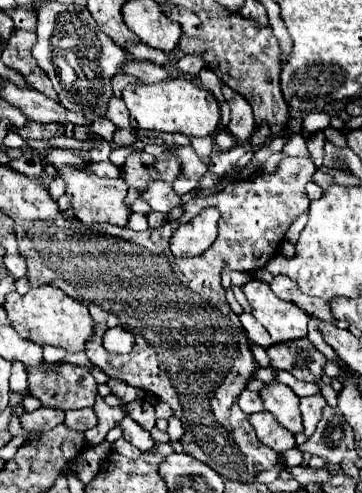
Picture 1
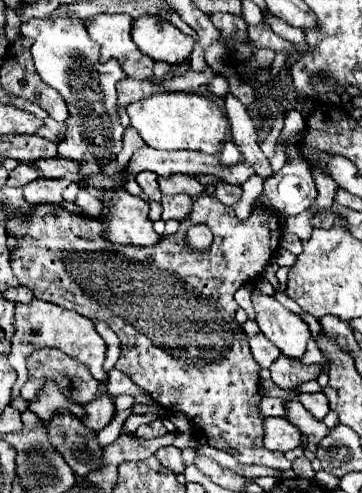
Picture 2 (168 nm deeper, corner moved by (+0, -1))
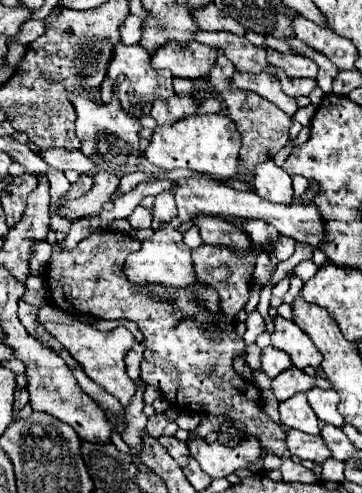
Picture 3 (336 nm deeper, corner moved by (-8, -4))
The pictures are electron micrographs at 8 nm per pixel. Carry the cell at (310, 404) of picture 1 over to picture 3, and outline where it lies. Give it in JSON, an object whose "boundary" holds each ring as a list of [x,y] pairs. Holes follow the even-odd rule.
{"boundary":[[[312,388],[312,390],[306,392],[306,396],[308,396],[308,402],[310,402],[312,410],[316,412],[316,416],[324,424],[332,424],[332,426],[338,426],[338,428],[344,426],[344,418],[338,412],[340,396],[338,396],[338,392],[334,388],[328,388],[328,390]]]}

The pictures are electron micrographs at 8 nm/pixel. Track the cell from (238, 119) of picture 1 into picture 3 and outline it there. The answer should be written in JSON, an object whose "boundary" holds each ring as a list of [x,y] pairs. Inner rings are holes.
{"boundary":[[[264,162],[256,166],[254,170],[254,192],[260,198],[266,198],[268,202],[286,204],[290,206],[294,202],[294,190],[292,190],[292,178],[278,168],[274,162]]]}

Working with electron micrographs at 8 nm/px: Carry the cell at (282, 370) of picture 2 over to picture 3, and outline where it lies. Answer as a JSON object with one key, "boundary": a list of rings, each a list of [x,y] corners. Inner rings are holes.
{"boundary":[[[294,366],[290,370],[284,370],[272,380],[272,392],[278,402],[284,402],[286,398],[298,392],[308,392],[310,388],[314,388],[314,376],[308,376],[306,372]]]}

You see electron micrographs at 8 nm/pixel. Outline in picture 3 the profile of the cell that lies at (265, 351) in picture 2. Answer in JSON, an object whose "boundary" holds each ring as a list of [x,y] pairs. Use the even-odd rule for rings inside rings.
{"boundary":[[[268,346],[262,350],[262,370],[270,376],[270,378],[276,378],[280,372],[288,370],[292,366],[288,354],[276,350],[274,346]]]}

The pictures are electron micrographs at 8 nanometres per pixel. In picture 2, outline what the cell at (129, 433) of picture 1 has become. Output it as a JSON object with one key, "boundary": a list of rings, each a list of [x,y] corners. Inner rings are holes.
{"boundary":[[[160,447],[156,453],[154,453],[164,467],[170,467],[174,473],[182,473],[184,471],[184,463],[182,463],[182,457],[180,457],[180,449],[176,447]]]}

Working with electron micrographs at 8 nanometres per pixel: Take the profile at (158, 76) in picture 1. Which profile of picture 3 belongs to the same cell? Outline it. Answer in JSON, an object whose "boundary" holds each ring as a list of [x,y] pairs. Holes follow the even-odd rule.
{"boundary":[[[236,72],[236,86],[240,86],[242,90],[252,90],[252,92],[260,94],[262,98],[268,98],[280,110],[288,112],[288,116],[294,116],[298,112],[298,102],[282,92],[280,80],[276,74],[262,72],[258,76],[250,76],[250,74],[238,74]]]}

